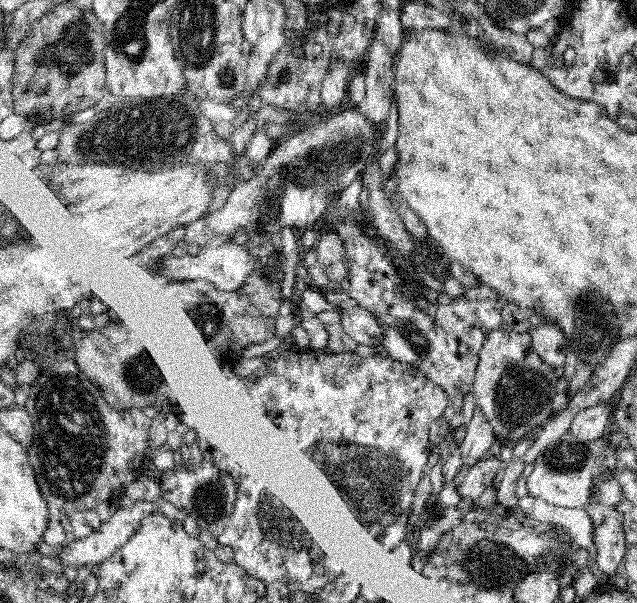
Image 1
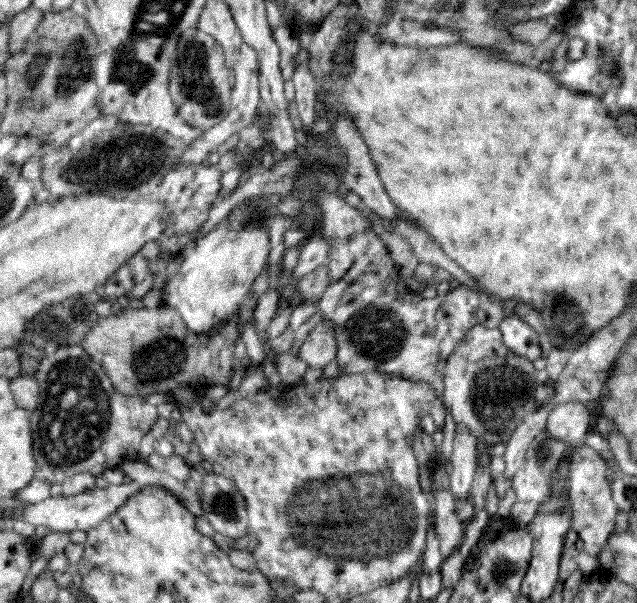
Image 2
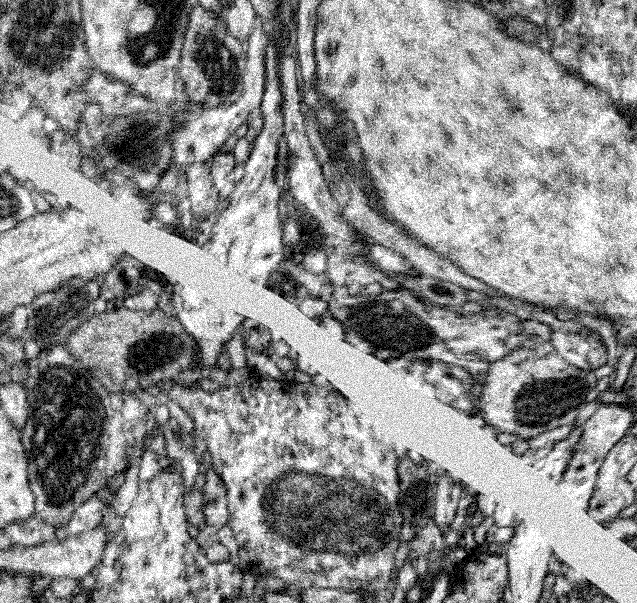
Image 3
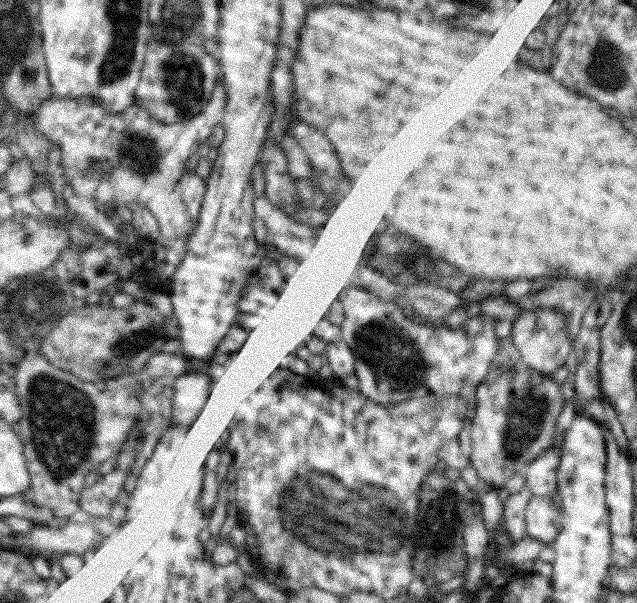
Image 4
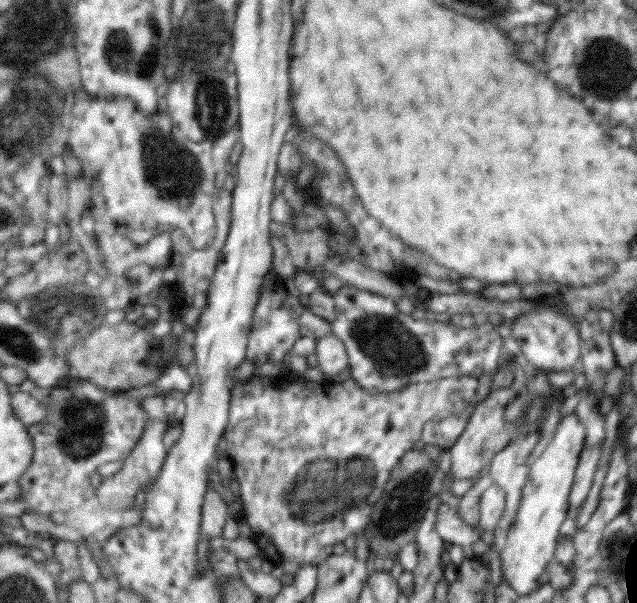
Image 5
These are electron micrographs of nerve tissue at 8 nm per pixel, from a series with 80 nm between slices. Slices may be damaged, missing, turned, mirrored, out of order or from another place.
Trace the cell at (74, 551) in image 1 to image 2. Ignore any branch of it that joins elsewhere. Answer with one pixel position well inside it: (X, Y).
(59, 513)

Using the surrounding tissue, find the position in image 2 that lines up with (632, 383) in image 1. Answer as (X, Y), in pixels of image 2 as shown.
(612, 374)

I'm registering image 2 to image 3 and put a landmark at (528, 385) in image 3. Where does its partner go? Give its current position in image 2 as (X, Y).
(478, 385)

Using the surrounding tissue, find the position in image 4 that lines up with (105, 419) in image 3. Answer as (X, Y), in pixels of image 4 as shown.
(99, 410)

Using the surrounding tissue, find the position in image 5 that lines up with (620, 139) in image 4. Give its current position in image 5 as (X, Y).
(604, 146)

